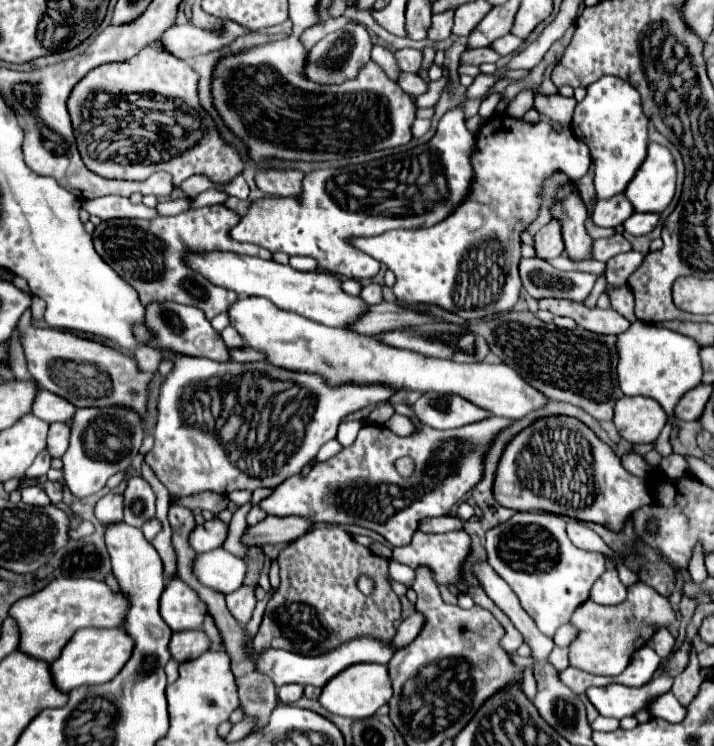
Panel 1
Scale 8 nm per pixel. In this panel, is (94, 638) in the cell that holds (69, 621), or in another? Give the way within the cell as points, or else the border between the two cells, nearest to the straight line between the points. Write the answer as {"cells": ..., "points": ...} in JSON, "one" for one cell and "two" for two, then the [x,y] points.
{"cells":"two","points":[[49,664],[56,662],[61,657],[62,649],[78,629],[88,627],[100,629],[119,627]]}

